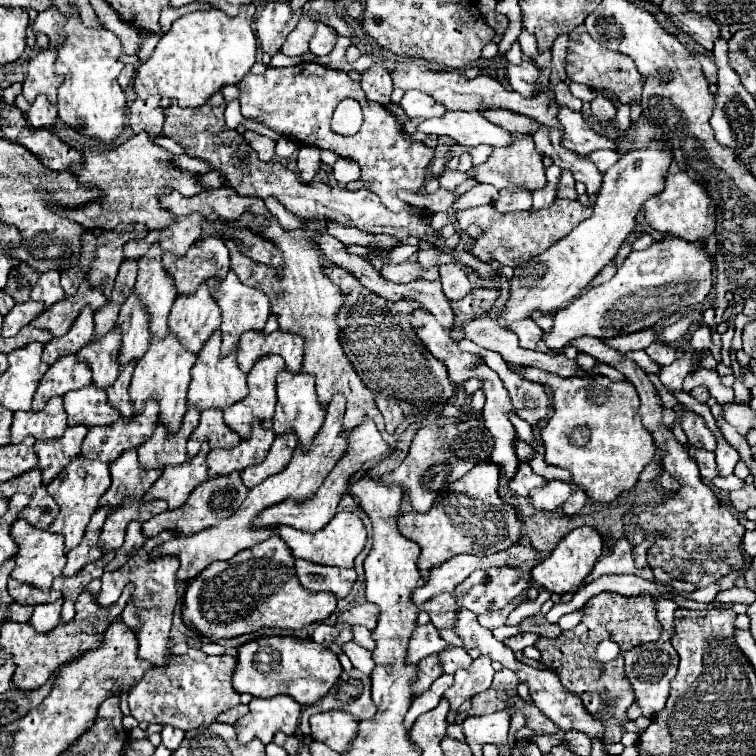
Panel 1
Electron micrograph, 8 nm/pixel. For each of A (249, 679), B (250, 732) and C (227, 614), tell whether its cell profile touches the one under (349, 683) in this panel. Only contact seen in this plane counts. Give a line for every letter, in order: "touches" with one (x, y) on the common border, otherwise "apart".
A: touches (328, 691)
B: touches (299, 721)
C: apart

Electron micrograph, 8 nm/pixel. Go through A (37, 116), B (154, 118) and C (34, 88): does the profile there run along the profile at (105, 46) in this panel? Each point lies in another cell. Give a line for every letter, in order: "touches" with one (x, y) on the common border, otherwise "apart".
A: touches (57, 110)
B: touches (127, 114)
C: touches (56, 75)

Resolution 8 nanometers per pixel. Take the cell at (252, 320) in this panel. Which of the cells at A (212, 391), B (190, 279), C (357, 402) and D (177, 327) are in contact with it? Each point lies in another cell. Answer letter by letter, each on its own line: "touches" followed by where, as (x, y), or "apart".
A: touches (221, 345)
B: touches (218, 279)
C: touches (253, 287)
D: touches (216, 303)

